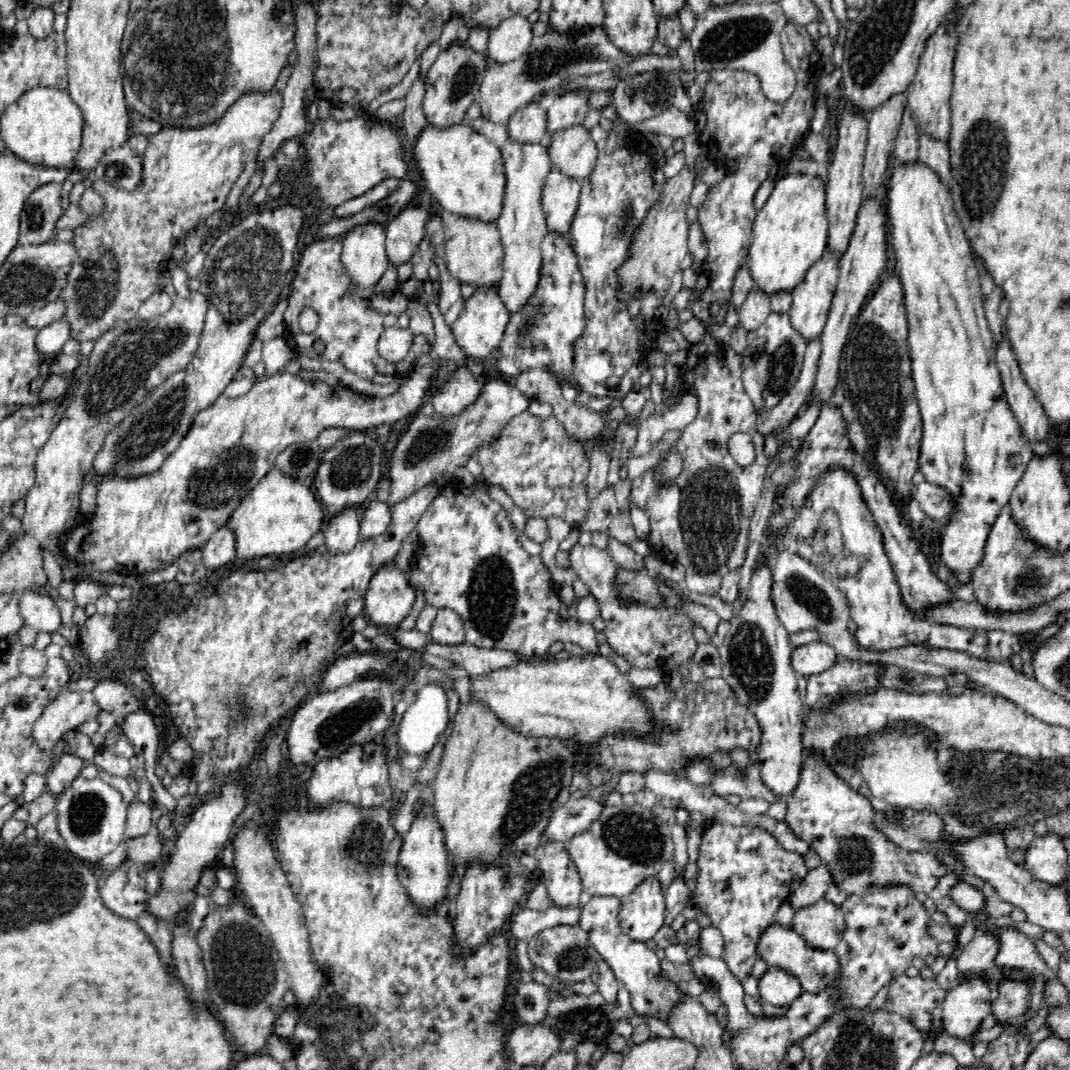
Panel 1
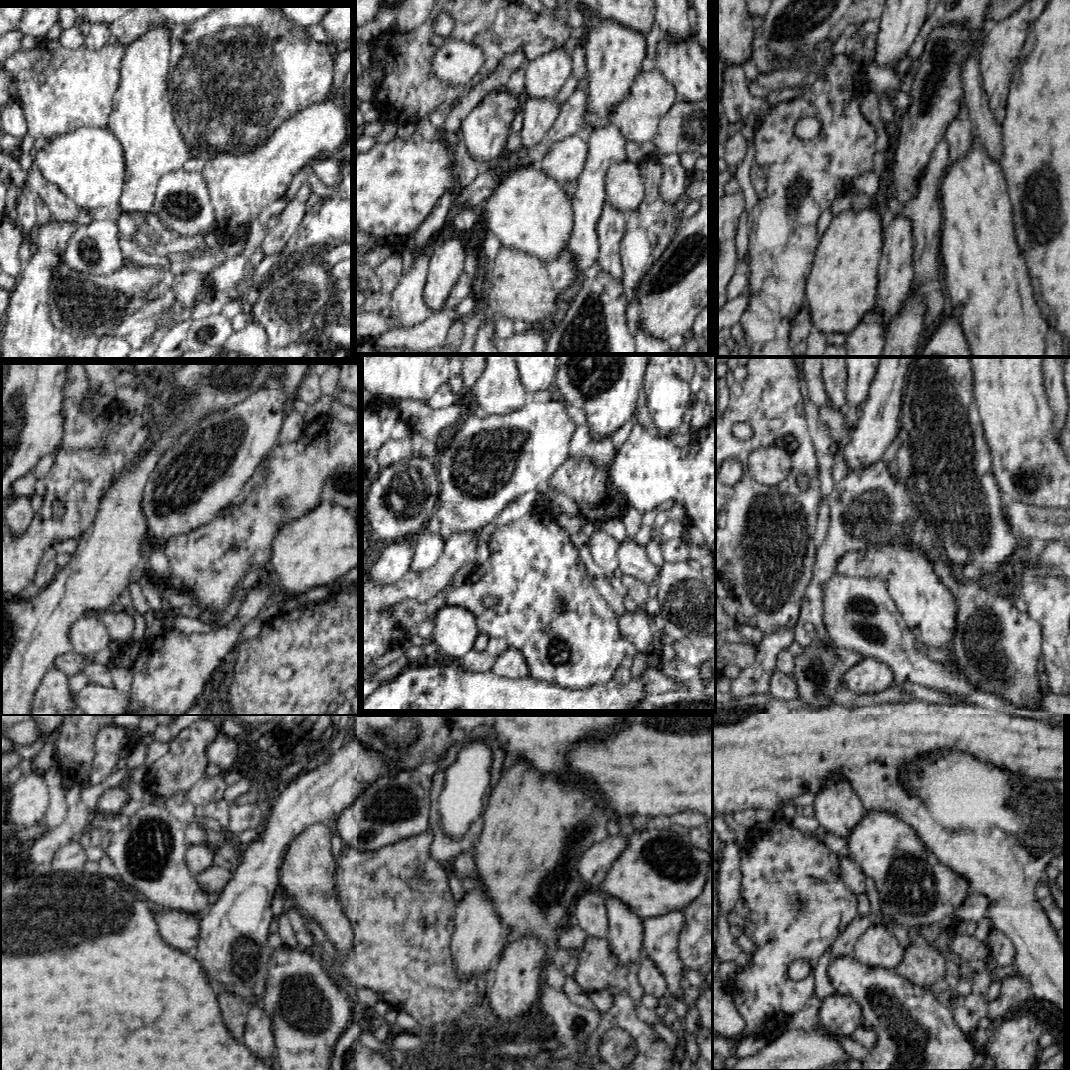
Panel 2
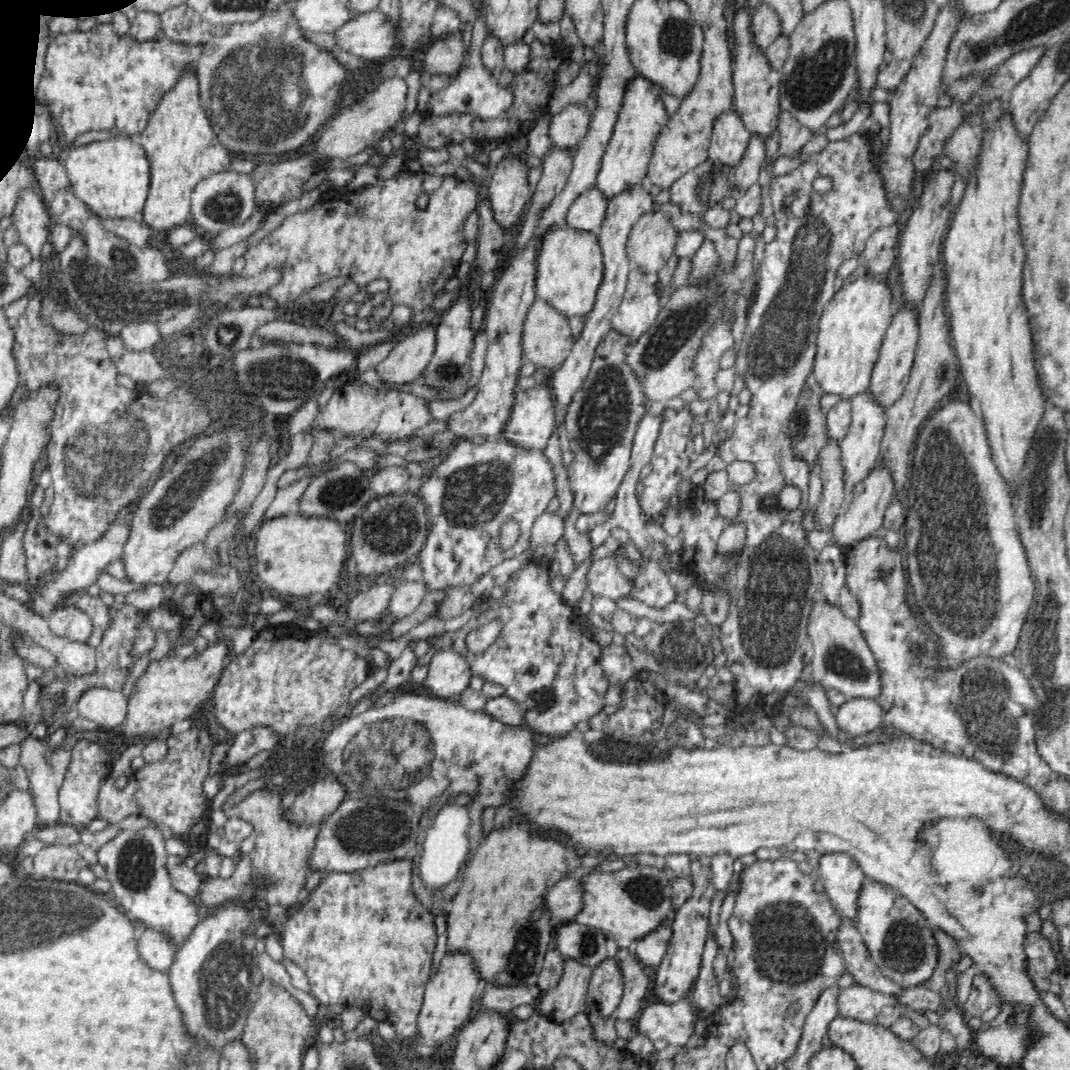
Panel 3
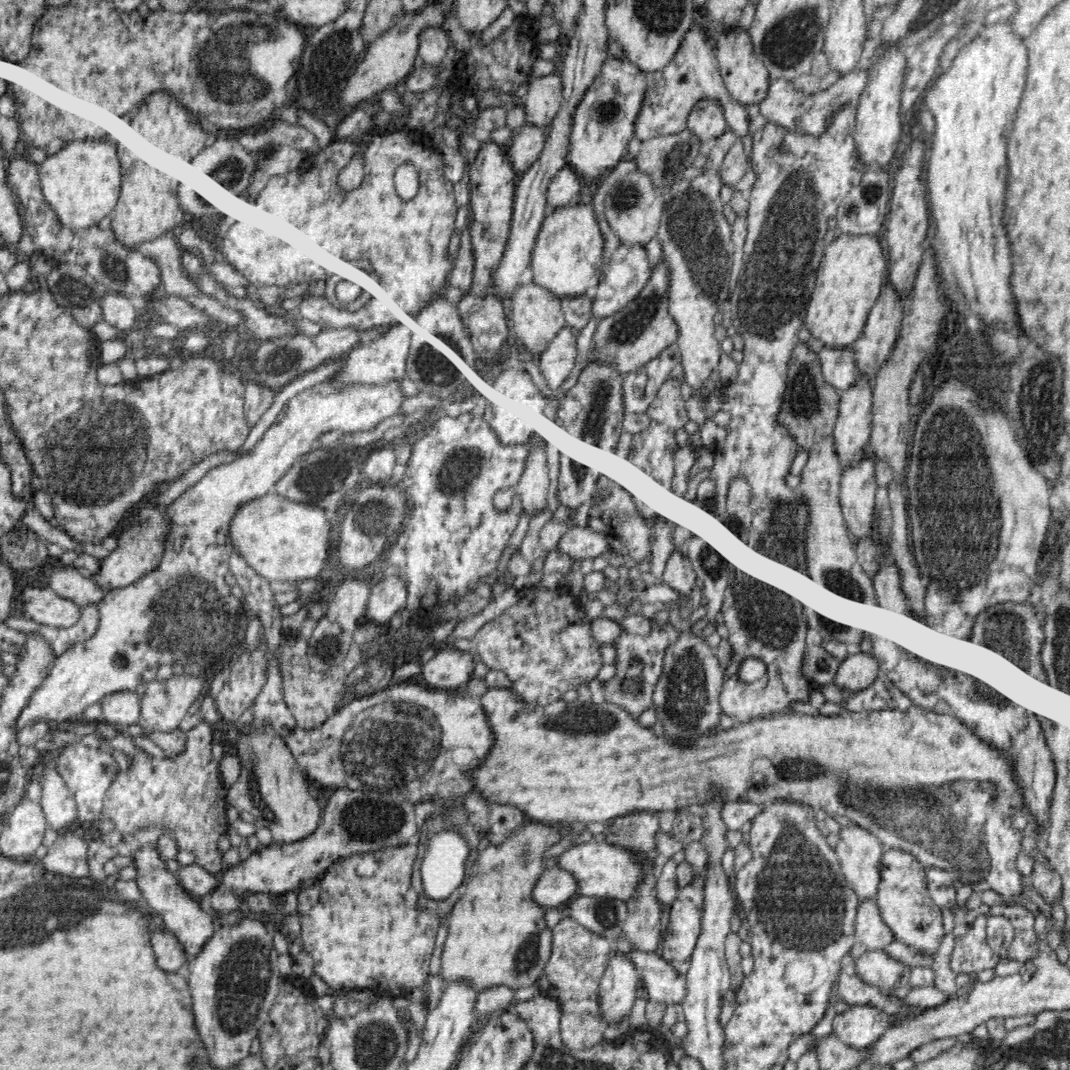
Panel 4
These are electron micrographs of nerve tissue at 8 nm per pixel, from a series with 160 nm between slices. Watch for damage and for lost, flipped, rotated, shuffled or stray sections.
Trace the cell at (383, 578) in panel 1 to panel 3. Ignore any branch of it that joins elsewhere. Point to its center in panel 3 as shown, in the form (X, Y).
(449, 676)

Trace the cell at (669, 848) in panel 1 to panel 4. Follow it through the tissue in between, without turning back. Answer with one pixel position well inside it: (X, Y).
(602, 870)

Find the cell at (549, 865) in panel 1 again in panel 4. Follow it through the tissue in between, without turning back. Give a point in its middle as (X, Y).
(618, 984)

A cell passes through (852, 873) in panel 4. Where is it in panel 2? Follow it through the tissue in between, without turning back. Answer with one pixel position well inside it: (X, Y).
(838, 808)

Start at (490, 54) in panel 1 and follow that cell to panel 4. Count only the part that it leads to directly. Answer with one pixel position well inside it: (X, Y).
(544, 100)

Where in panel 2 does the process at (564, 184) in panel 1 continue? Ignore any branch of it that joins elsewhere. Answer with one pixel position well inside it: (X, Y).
(611, 228)

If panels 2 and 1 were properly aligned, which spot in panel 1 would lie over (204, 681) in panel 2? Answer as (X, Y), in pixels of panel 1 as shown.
(146, 649)

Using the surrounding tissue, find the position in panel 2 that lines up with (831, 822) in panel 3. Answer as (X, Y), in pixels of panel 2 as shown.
(836, 772)

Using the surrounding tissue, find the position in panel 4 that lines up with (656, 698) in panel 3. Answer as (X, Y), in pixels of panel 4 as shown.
(657, 665)

